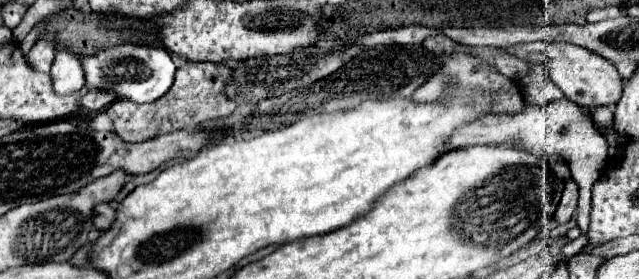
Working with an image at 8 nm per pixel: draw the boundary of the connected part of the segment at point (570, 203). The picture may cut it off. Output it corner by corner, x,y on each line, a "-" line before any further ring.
566,175
566,187
564,187
564,193
562,193
562,201
556,209
556,225
562,225
566,221
572,219
574,211
576,211
576,203
578,203
578,187
574,187
576,183
570,179
570,175

